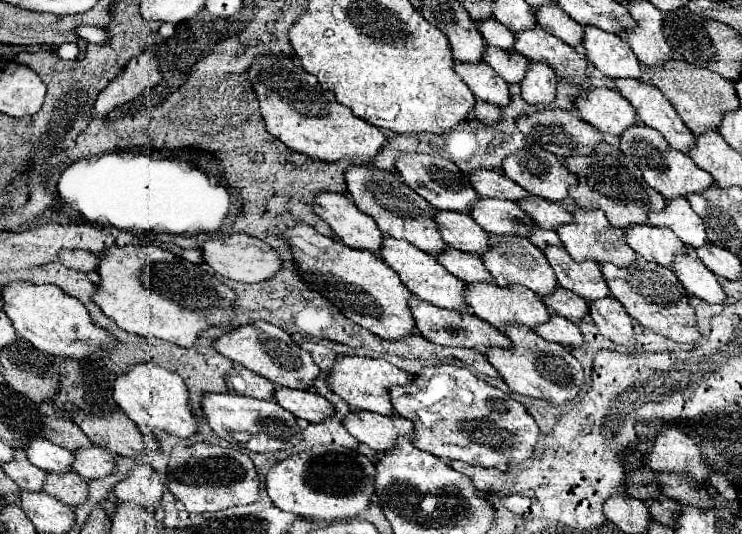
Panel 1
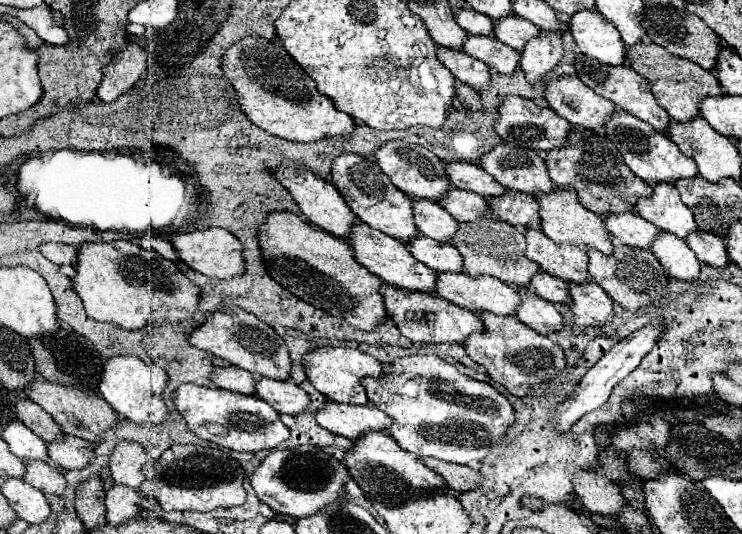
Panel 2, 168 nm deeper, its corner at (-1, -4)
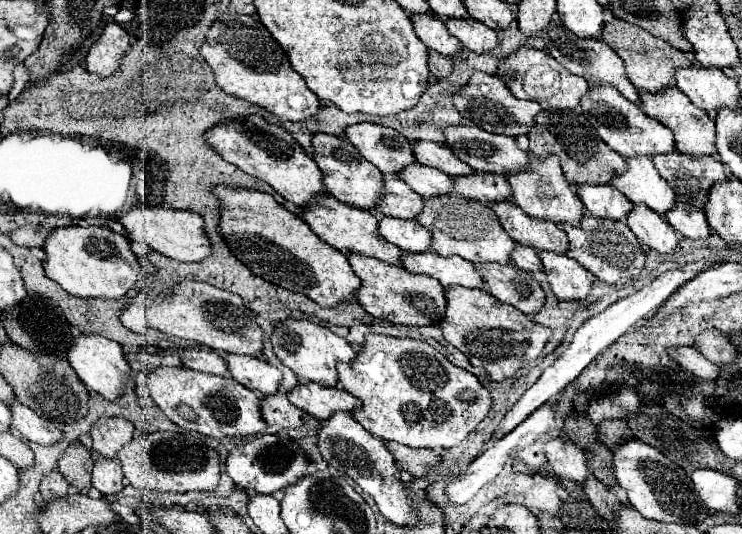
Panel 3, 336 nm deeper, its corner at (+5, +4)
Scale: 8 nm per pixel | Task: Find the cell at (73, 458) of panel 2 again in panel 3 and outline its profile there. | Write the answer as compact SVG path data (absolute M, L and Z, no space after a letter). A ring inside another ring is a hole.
M15 401L11 405L11 411L13 411L13 429L23 439L35 441L35 443L41 443L41 445L55 445L55 443L61 441L63 433L51 421L29 411L29 407Z

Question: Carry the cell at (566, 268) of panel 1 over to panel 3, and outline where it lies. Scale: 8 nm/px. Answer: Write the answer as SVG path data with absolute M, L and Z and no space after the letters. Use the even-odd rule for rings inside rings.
M511 201L493 203L493 211L497 213L503 229L515 243L533 247L537 251L553 251L557 255L569 253L569 239L559 225L535 221Z

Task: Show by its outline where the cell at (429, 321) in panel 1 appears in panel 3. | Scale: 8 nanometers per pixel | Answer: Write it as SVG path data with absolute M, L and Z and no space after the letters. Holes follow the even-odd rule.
M349 255L349 263L355 275L361 279L361 289L355 299L363 305L363 309L383 321L393 325L407 327L431 327L435 321L439 323L445 315L445 287L437 283L437 279L429 279L427 275L413 275L397 265L385 265L377 259L365 259L361 255Z

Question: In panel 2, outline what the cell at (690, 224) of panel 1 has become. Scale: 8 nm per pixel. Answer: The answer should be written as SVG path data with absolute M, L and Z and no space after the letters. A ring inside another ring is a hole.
M659 183L653 187L649 197L639 197L635 209L639 215L663 231L675 233L679 239L685 239L691 231L697 229L693 213L681 203L679 191L671 183Z

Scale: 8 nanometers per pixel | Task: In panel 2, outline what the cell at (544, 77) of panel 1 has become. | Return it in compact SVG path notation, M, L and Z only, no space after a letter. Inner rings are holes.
M543 31L543 35L531 39L527 47L521 51L521 69L525 71L531 83L541 83L549 77L549 71L563 57L563 33L559 31Z

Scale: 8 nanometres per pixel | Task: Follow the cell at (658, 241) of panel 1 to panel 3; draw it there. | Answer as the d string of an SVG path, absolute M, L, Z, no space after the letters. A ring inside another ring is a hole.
M581 185L579 197L589 211L589 215L597 219L611 219L611 221L625 221L633 205L621 191L613 185Z

